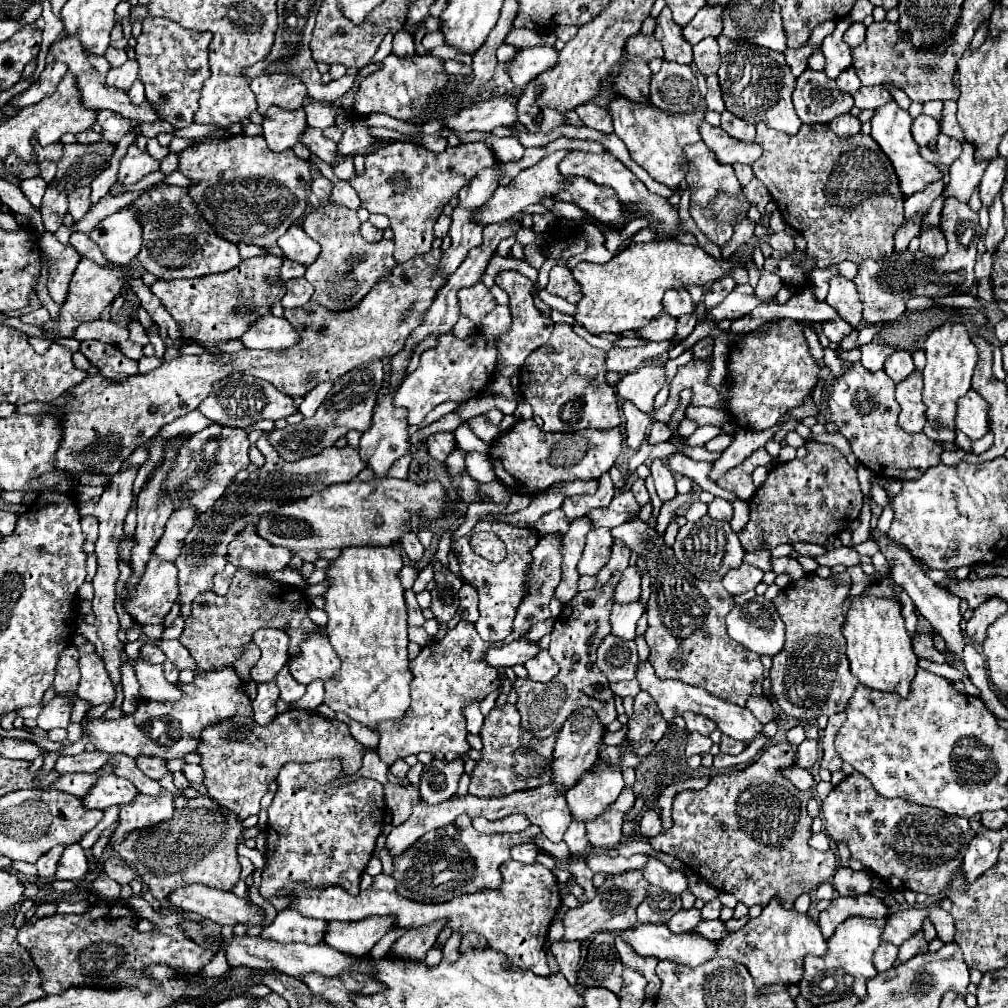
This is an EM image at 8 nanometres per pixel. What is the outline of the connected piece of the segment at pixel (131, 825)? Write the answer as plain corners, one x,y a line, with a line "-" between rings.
161,790
157,796
137,794
133,802
121,806
119,826
109,846
121,842
121,838
133,830
153,826
165,818
171,818
173,810
175,810
175,794
171,790

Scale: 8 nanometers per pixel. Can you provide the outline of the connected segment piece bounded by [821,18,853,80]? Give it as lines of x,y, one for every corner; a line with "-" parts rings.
839,20
837,22
837,28
833,34
829,34
825,40
823,40
823,46
821,46
821,52
825,56
825,74
835,80
837,74
841,74
841,70
845,70
845,66
851,66
853,64
853,58
851,58
851,48
843,42
843,32
851,26
853,22
851,20

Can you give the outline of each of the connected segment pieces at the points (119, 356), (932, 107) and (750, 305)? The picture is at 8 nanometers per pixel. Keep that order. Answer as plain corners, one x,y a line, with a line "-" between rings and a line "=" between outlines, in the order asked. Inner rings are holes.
85,340
85,342
81,342
81,352
85,354
87,360
97,366
99,373
105,378
119,380
119,378
127,378
127,376
139,372
137,360
127,358
113,344
103,344
99,340
=
929,101
923,104
923,113
929,116
933,116
939,126
941,126
941,112
943,112
943,102
942,101
=
749,284
743,286
735,286
735,290
725,298
725,302
721,302
721,306
717,306
717,310
709,310
713,314
713,318
717,322
729,318
729,320
737,320
743,318
745,314
749,314
755,306
759,306
761,300
753,294
753,288

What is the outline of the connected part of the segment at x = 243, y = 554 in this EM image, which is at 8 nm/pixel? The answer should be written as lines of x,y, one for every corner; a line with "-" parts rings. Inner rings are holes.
247,526
235,540
229,544
227,560
237,568
249,568
253,572
273,572
283,570
289,562
291,554
285,548
269,546
257,532

